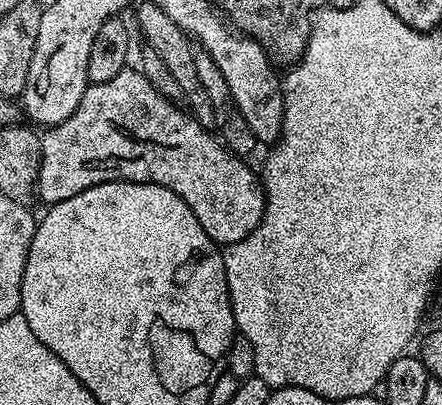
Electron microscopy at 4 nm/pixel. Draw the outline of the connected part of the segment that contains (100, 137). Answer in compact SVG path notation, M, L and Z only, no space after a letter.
M127 69L116 73L116 77L112 77L112 81L90 83L86 88L84 97L80 97L80 105L76 105L72 117L68 117L68 121L64 121L60 125L49 128L41 136L42 160L38 170L37 198L39 200L43 199L46 205L53 205L64 201L68 197L76 197L76 193L101 183L155 183L164 189L172 189L172 193L176 193L176 197L180 197L180 201L184 201L184 205L188 205L188 209L192 209L192 213L196 213L196 221L200 221L204 233L208 233L208 237L212 237L214 243L229 245L248 237L248 233L252 233L252 229L256 229L256 225L260 225L262 214L266 208L266 193L260 186L260 179L256 174L255 168L253 171L246 164L249 162L245 158L231 155L215 136L214 139L210 136L211 132L203 127L189 110L183 109L181 111L178 106L179 104L175 100L166 99L156 89L152 89L152 81L148 81L148 77L144 77L141 70L138 69L134 69L134 71L133 69Z

